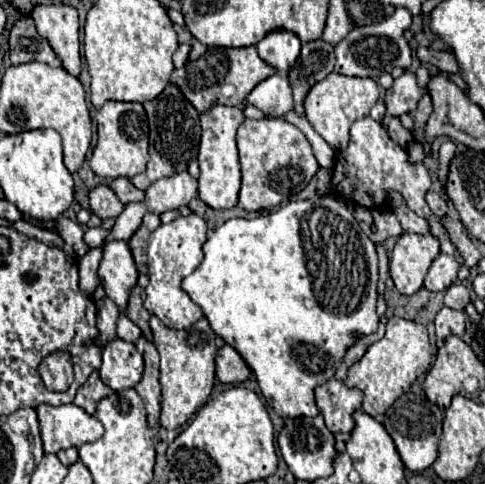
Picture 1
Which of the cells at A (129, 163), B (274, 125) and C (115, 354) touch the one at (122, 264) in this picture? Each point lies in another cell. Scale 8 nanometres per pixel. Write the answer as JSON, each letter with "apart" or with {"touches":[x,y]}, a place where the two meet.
{"A":"apart","B":"apart","C":"apart"}

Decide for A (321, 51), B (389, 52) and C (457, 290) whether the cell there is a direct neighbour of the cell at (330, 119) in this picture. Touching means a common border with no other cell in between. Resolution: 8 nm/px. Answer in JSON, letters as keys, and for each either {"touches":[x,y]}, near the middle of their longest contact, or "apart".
{"A":{"touches":[310,88]},"B":{"touches":[354,75]},"C":"apart"}

